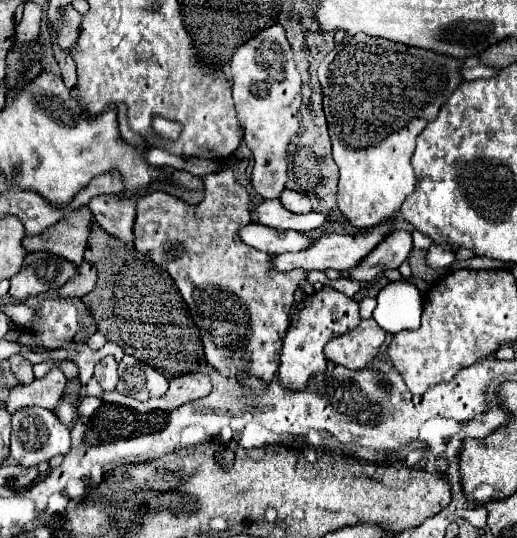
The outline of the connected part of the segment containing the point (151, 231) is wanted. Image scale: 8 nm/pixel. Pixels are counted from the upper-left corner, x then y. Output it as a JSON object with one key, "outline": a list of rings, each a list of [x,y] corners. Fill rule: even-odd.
{"outline":[[[212,172],[204,178],[206,198],[198,206],[188,206],[176,196],[166,192],[152,192],[136,200],[136,224],[134,224],[134,246],[144,252],[152,262],[166,268],[166,272],[178,284],[178,290],[188,304],[194,324],[200,330],[204,342],[206,364],[216,368],[222,376],[232,378],[236,374],[256,376],[262,382],[272,382],[280,366],[280,348],[290,326],[290,308],[294,304],[294,292],[300,282],[306,280],[308,272],[300,268],[294,272],[274,272],[270,268],[272,254],[258,252],[242,240],[236,242],[236,230],[252,222],[252,198],[244,186],[240,186],[228,172]]]}

